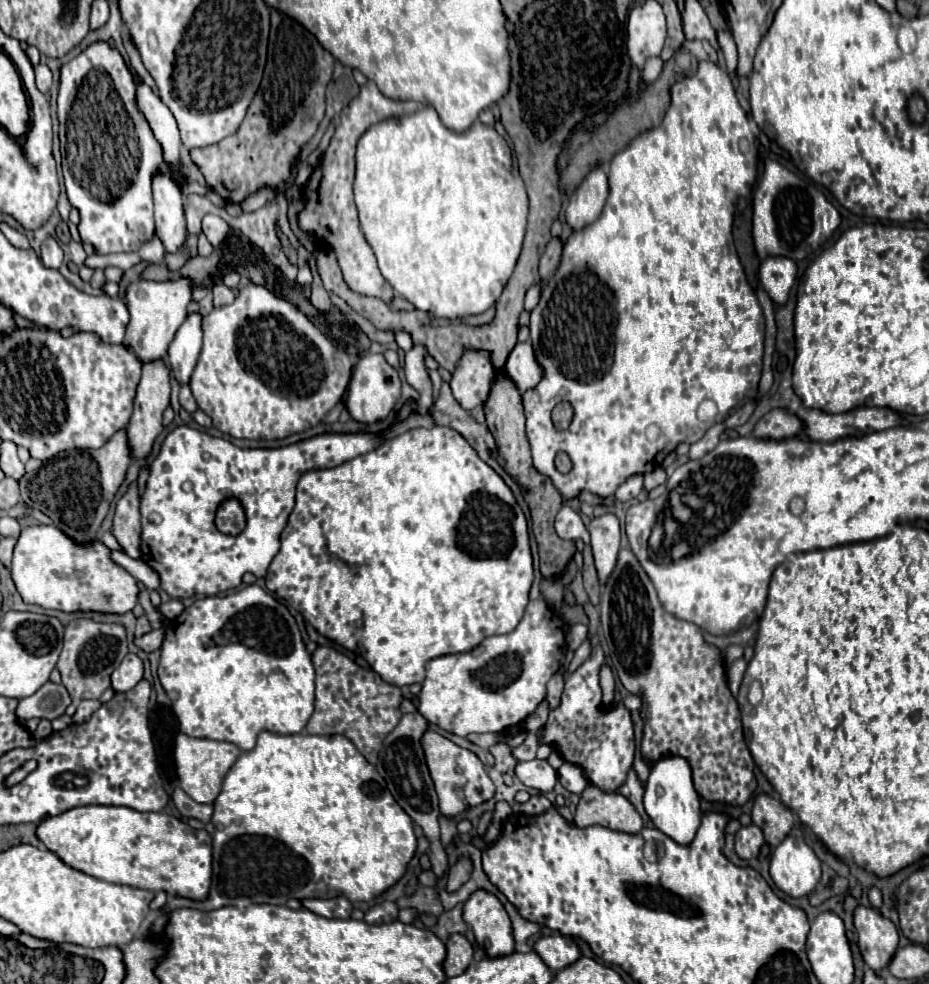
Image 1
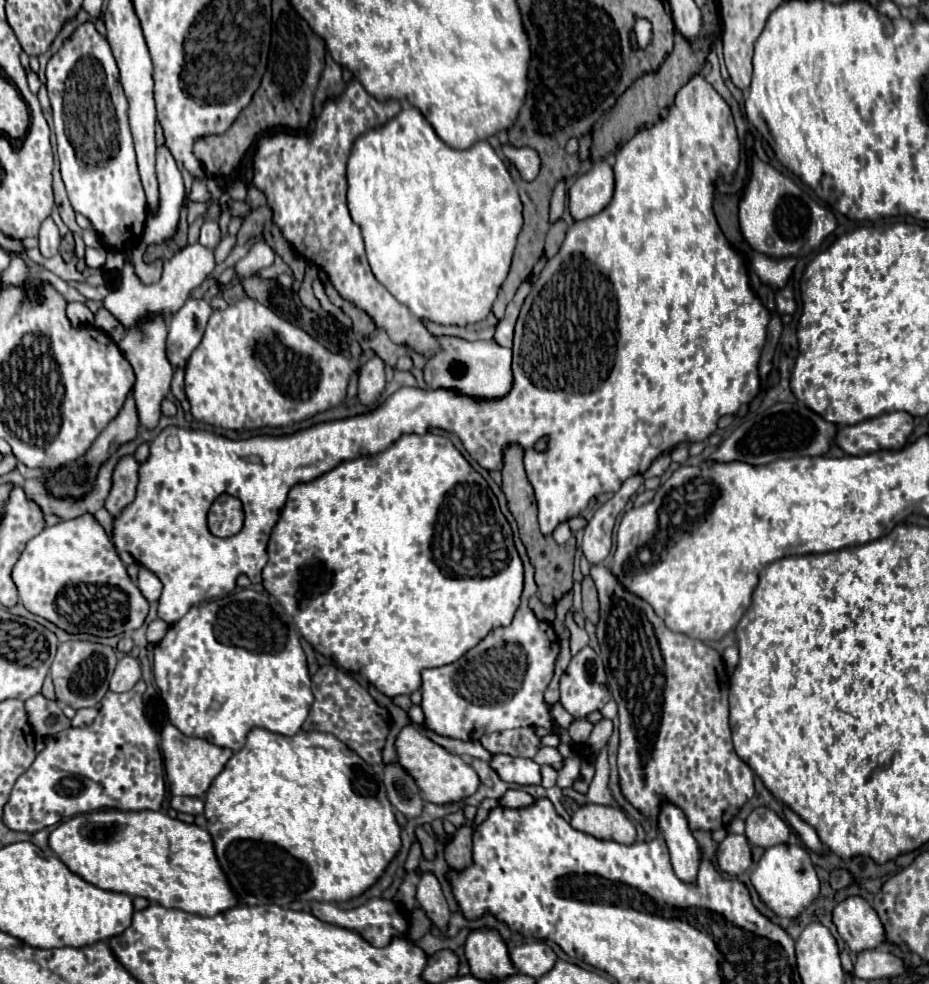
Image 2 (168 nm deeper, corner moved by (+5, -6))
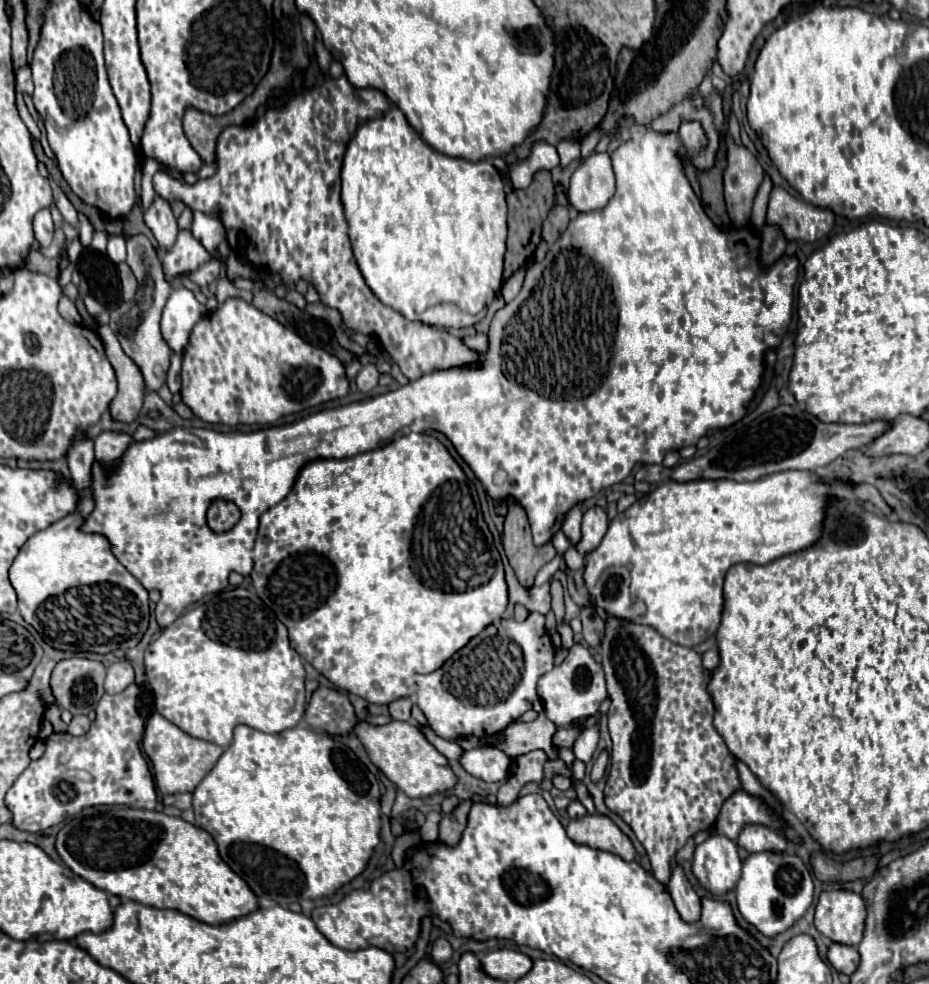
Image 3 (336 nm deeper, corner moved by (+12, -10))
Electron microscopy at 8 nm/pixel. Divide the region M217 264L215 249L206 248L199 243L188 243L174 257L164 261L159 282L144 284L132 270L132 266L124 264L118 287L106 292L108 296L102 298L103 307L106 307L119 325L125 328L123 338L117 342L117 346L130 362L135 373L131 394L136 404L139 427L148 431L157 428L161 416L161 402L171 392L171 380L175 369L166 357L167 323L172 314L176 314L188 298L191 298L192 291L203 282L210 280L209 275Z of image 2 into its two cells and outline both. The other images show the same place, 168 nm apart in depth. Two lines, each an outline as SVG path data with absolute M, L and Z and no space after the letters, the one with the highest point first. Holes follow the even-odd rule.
M188 243L174 257L165 260L161 279L155 284L144 284L132 270L132 266L124 264L118 287L106 292L108 296L102 298L103 307L112 313L125 331L143 325L150 317L162 317L168 322L172 314L176 314L188 298L191 298L192 291L203 282L210 280L209 275L217 264L215 249L206 248L199 243Z
M150 317L143 325L135 326L125 331L123 338L117 342L122 354L130 362L134 373L133 385L134 401L139 421L139 427L152 431L157 428L161 416L161 402L171 392L171 380L175 369L170 365L166 357L165 342L167 337L167 321L162 317Z

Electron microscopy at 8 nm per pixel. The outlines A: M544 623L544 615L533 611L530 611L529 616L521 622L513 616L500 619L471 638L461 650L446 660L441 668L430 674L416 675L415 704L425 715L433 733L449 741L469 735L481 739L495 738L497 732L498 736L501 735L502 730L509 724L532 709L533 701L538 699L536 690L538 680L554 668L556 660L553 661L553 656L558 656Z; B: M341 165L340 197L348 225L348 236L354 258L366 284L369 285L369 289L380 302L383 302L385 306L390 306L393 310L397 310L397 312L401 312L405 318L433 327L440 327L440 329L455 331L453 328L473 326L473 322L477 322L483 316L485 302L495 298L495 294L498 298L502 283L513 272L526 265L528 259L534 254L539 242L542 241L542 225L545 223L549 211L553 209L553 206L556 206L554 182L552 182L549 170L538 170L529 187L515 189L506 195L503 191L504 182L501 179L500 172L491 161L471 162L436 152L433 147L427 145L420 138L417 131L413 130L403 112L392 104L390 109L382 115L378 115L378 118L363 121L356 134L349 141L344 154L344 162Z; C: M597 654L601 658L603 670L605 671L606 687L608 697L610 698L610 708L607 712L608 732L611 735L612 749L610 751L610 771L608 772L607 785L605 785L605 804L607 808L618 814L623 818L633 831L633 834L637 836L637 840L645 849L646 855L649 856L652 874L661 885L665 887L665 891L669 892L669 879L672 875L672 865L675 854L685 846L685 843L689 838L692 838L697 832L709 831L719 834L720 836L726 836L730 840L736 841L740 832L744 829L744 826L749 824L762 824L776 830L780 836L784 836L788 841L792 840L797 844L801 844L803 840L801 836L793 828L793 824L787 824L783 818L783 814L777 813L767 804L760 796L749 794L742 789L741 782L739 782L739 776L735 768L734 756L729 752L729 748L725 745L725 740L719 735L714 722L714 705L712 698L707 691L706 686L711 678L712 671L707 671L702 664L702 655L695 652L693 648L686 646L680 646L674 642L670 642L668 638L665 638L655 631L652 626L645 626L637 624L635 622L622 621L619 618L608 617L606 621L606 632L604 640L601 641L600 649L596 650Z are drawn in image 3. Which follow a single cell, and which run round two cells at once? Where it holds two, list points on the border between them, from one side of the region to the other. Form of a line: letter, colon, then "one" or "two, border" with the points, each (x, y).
A: one
B: two, border (506, 195), (507, 236), (505, 239), (502, 271), (502, 278), (504, 280)
C: two, border (741, 789), (736, 789), (720, 805), (711, 829)

